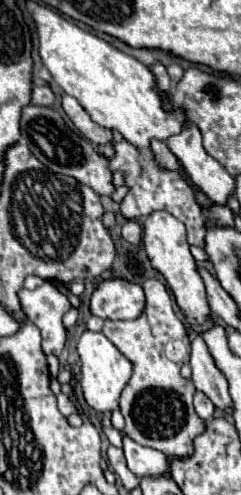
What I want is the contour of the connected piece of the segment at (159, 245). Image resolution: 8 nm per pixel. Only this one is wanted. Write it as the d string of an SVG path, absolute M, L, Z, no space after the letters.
M152 212L152 216L146 216L146 222L144 222L144 246L146 246L146 254L152 262L152 266L166 278L166 282L168 282L180 310L184 312L188 324L192 326L192 330L198 334L204 334L208 328L212 328L214 320L212 320L212 312L210 312L210 306L206 300L204 280L198 274L198 266L190 254L184 224L180 224L180 220L176 220L168 212Z

